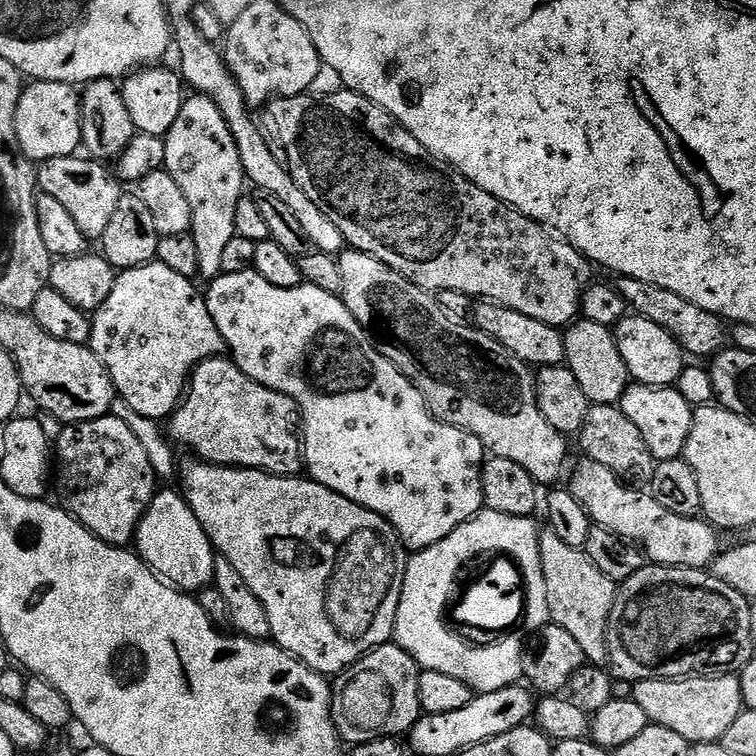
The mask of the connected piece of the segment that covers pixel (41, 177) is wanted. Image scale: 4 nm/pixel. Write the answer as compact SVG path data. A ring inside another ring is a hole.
M73 154L43 161L36 170L39 191L55 198L70 213L70 218L74 218L78 230L82 230L82 234L90 242L99 241L102 230L106 230L122 195L121 181L109 169L108 173L104 168L107 167L95 158Z

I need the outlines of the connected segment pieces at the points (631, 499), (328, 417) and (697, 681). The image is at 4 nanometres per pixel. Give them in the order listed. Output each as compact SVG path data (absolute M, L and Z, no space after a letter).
M580 458L576 464L576 469L574 468L575 464L571 469L570 479L567 481L566 487L569 492L574 494L574 498L578 498L578 502L582 502L582 506L588 517L592 519L593 525L610 530L614 534L640 545L652 564L663 564L666 568L707 569L721 551L722 545L720 545L719 538L716 537L719 536L717 529L713 528L707 520L694 516L682 518L682 514L670 514L670 510L665 510L647 491L625 484L610 470L606 470L606 466L593 460Z
M251 270L221 274L209 284L208 313L222 334L230 359L254 382L286 394L300 411L302 464L311 479L378 514L400 535L409 553L442 542L446 534L482 511L480 469L486 459L482 442L432 415L424 395L383 356L337 293L305 283L282 290Z
M739 675L683 676L681 680L637 680L631 698L646 714L649 724L666 726L682 734L689 745L715 744L726 734L734 718L745 709Z

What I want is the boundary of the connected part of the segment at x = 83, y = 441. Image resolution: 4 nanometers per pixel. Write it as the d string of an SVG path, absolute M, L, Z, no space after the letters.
M110 414L81 424L64 424L60 436L54 441L54 460L60 463L54 468L54 484L60 487L59 503L102 542L131 545L141 516L158 491L158 478L146 458L146 450L142 450L138 438L134 438L134 430Z

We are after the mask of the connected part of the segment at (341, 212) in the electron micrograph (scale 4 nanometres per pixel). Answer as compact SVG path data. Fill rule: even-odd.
M345 90L329 96L311 94L282 96L279 100L271 101L266 111L268 111L268 120L272 123L271 135L274 140L276 135L275 143L278 148L280 143L279 151L282 153L282 159L294 182L298 182L298 190L302 190L302 194L306 194L306 198L310 198L310 202L314 202L314 206L318 206L318 210L322 210L322 214L326 214L326 218L330 218L330 222L334 222L334 226L342 230L342 238L349 249L378 258L378 262L390 266L390 270L402 274L414 286L429 294L454 290L458 294L466 294L476 302L506 306L506 310L518 310L518 314L526 314L526 318L538 318L538 322L546 322L546 326L554 326L561 330L567 328L580 316L580 299L593 279L594 268L590 261L559 235L549 232L538 222L526 218L506 202L494 198L494 194L486 194L486 190L482 190L474 182L455 172L445 160L439 160L434 154L430 154L426 146L422 146L422 142L414 138L414 134L407 132L389 112L382 110L374 102L370 102L356 92Z

